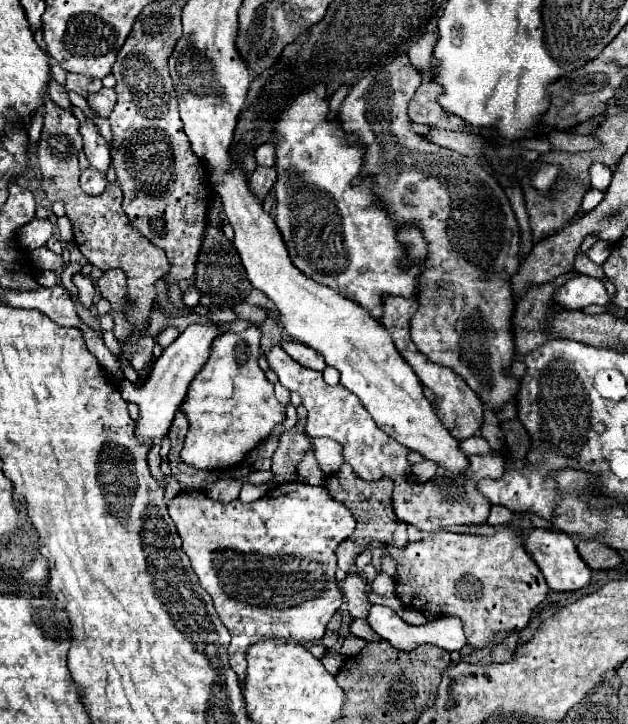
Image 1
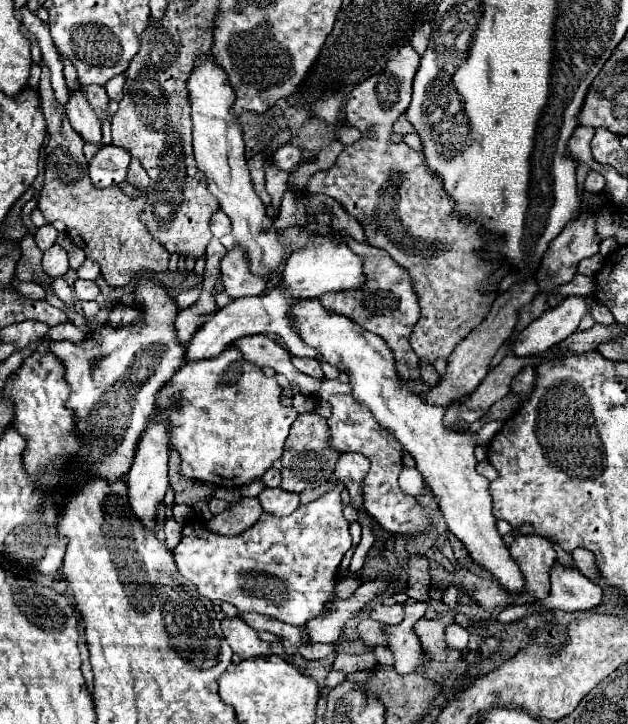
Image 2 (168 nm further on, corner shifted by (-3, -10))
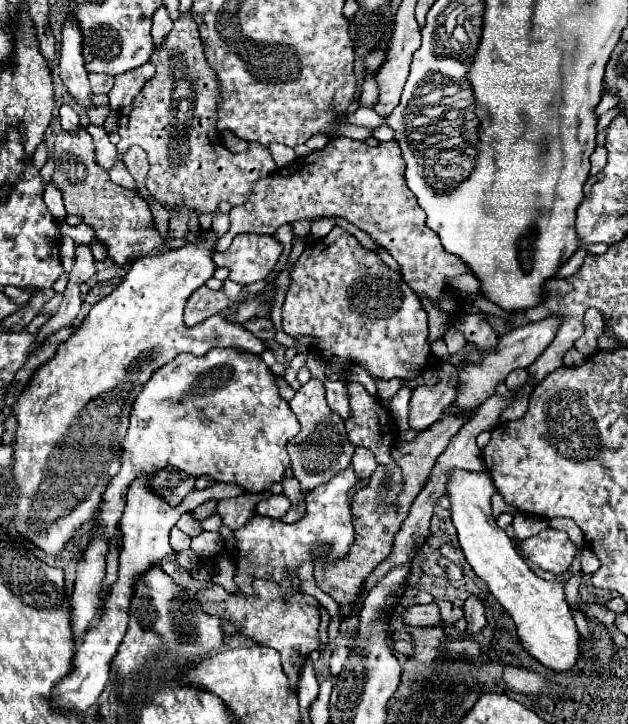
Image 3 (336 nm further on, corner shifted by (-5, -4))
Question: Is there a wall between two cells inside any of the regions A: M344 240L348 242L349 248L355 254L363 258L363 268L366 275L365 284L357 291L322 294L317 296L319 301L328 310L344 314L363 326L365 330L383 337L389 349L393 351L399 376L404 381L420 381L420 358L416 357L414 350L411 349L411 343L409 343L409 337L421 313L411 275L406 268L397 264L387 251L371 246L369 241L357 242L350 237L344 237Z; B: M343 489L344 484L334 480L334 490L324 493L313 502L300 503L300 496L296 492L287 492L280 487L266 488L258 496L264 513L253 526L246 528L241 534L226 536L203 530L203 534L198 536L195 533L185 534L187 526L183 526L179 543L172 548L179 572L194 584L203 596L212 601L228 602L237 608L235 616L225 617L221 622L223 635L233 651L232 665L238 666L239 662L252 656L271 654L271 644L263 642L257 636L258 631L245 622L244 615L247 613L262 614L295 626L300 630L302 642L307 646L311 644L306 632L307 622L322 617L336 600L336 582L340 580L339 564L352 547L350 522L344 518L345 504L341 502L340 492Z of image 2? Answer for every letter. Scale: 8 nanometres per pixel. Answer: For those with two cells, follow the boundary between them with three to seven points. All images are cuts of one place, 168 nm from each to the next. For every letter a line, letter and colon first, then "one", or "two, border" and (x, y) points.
A: one
B: two, border (300, 503), (286, 515), (280, 516), (264, 512)

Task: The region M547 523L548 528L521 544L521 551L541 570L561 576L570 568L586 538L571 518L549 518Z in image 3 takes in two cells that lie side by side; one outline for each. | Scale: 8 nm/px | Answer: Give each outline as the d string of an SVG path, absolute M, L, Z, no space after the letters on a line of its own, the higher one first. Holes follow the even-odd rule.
M555 517L547 519L548 527L554 528L556 530L561 530L562 532L566 532L569 536L569 539L577 549L586 543L586 538L584 538L583 531L581 528L575 524L571 518L565 517Z
M548 527L539 534L525 540L521 551L533 564L545 572L561 576L570 568L578 553L566 532Z

